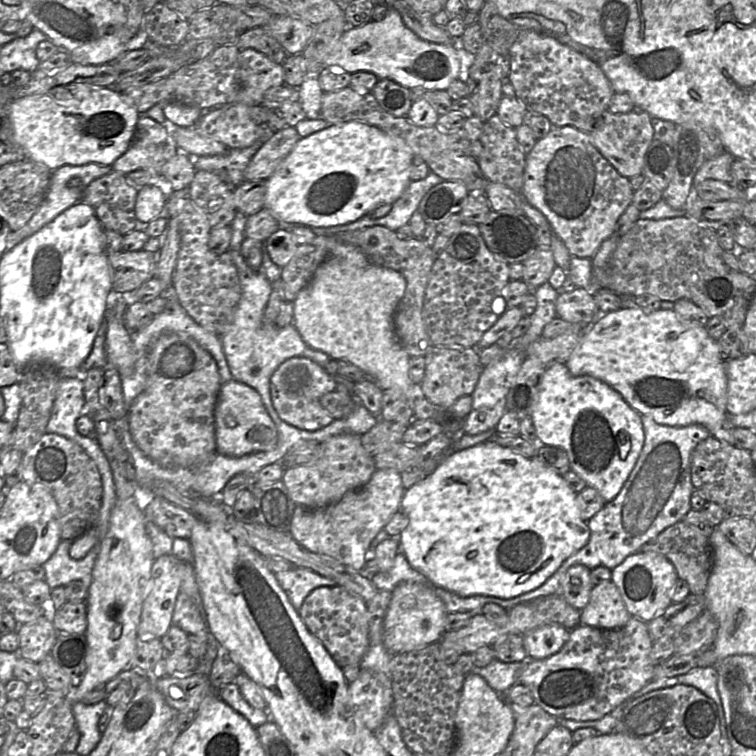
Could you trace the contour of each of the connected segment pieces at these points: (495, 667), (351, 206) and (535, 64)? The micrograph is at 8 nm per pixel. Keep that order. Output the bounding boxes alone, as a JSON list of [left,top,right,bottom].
[[472,658,527,694],[264,121,415,227],[510,30,614,132]]

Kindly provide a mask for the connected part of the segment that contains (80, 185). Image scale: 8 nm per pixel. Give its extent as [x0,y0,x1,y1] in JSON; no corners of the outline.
[7,163,112,250]

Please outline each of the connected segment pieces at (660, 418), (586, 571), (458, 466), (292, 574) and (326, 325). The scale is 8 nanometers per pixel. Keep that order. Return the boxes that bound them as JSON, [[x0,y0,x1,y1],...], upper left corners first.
[[566,307,734,445],[559,565,593,611],[397,439,590,599],[275,567,336,611],[293,242,421,402]]

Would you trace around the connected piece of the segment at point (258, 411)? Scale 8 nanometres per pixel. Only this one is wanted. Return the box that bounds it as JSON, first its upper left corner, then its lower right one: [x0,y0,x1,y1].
[214,379,278,456]

